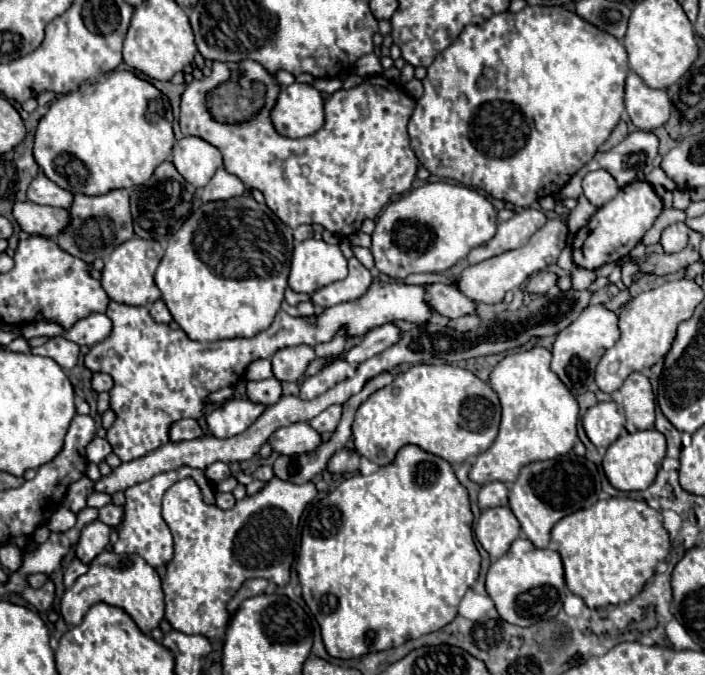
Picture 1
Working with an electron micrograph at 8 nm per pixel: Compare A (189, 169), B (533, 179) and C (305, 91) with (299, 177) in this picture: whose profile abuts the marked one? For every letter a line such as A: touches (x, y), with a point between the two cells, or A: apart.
A: touches (210, 144)
B: touches (409, 136)
C: touches (287, 136)

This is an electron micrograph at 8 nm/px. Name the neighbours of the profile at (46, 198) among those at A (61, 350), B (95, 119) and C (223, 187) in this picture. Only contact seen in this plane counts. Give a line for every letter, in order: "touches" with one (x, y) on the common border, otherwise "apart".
A: apart
B: touches (56, 183)
C: apart

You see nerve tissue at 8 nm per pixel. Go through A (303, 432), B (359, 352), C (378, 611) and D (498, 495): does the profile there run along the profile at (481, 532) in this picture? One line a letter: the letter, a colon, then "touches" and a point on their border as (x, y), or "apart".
A: apart
B: apart
C: touches (473, 531)
D: touches (494, 506)

